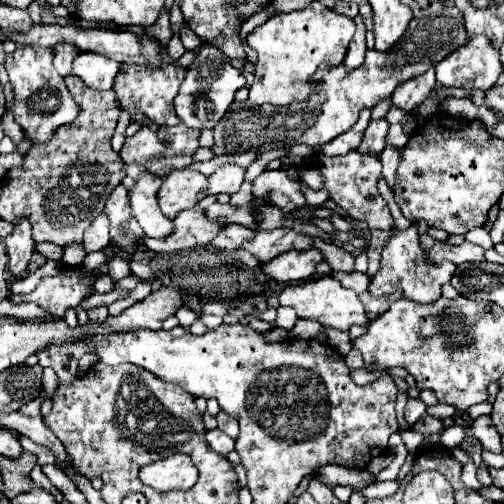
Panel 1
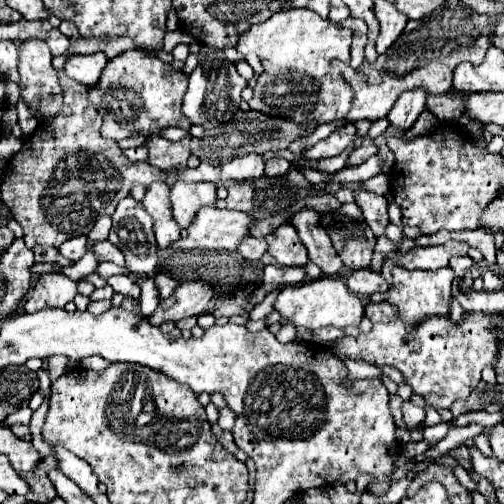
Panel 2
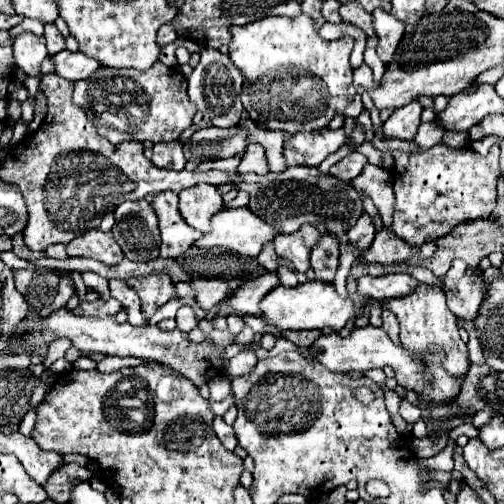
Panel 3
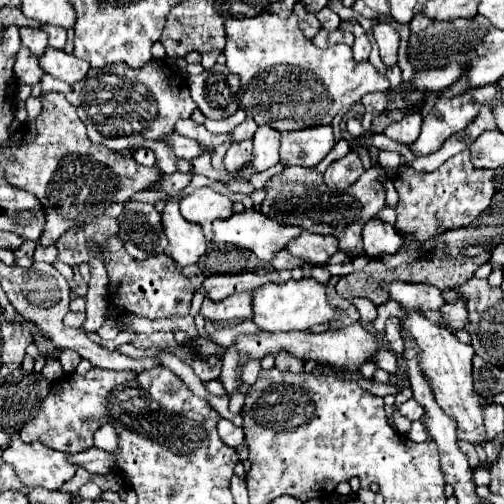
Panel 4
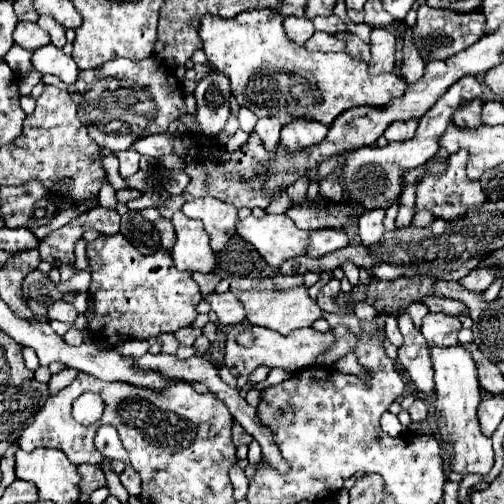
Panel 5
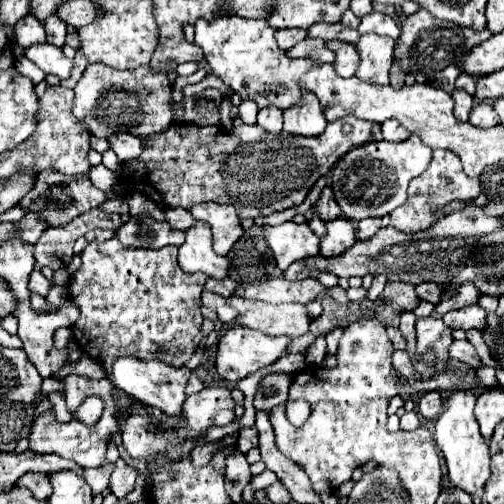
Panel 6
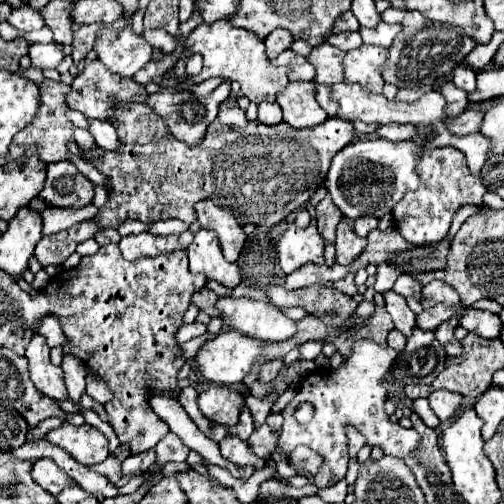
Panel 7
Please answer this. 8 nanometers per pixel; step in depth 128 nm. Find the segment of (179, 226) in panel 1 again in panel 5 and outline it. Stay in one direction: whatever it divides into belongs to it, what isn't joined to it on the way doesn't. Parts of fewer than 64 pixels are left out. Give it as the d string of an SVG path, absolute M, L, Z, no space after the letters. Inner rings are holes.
M266 214L262 218L248 216L236 224L234 236L252 244L270 268L280 268L286 258L306 254L308 232L296 228L296 224L284 214Z

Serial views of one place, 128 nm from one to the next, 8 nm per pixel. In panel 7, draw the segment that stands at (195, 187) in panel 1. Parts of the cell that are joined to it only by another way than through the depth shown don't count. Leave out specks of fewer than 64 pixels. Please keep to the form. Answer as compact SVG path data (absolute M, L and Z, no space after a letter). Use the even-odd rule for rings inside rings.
M202 200L200 204L196 204L196 214L202 228L214 230L218 234L224 258L228 262L236 262L246 242L246 234L242 226L236 222L234 214L230 210L216 206L212 200Z

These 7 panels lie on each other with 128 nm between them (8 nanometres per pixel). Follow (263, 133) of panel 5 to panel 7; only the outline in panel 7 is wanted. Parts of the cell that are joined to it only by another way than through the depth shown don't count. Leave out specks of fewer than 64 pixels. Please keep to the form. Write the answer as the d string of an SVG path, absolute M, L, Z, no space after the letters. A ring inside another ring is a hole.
M262 102L258 106L258 120L268 124L268 126L276 126L282 122L282 112L280 112L280 106L276 102Z

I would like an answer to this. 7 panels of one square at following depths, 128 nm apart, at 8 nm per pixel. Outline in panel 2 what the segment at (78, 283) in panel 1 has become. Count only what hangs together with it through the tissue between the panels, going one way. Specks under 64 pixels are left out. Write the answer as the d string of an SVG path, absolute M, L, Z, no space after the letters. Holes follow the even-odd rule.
M44 274L38 278L36 286L24 300L26 312L36 312L44 308L64 308L76 296L76 282L64 274Z

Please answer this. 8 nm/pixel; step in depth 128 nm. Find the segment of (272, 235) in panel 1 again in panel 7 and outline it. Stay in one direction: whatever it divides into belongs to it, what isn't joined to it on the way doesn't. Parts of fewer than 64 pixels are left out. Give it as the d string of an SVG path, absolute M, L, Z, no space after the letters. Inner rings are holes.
M344 218L336 228L336 262L350 264L366 248L366 238L356 236L354 224Z

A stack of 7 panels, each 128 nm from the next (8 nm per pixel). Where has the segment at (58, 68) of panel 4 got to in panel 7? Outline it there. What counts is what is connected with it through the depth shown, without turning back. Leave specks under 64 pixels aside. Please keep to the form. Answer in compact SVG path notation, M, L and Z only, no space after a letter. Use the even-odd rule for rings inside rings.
M56 42L50 44L30 44L28 56L32 60L32 68L58 68L60 62L64 60L62 46Z

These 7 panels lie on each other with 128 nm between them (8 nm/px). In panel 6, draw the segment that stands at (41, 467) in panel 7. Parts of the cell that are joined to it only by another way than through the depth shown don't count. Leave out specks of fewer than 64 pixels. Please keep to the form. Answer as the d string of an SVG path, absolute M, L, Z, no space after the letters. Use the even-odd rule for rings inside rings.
M26 474L16 482L16 488L28 488L36 496L36 500L46 500L52 494L46 474Z

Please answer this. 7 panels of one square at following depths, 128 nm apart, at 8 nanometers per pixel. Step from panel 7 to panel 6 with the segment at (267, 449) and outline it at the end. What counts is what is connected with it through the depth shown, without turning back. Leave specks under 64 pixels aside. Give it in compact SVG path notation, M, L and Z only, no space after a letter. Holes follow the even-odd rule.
M242 428L240 430L240 436L238 436L238 442L236 442L236 446L238 446L238 450L242 452L242 454L246 454L250 448L254 448L258 444L258 432L254 430L254 428Z

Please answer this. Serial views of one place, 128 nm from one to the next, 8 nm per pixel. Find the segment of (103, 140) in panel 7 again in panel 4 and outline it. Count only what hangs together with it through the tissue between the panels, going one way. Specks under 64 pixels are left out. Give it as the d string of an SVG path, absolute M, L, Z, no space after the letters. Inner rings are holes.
M172 134L164 142L170 144L174 148L176 156L184 158L184 160L194 160L202 154L212 154L214 152L212 146L202 146L198 140L192 140L192 138L186 138L186 136L180 136L180 134Z

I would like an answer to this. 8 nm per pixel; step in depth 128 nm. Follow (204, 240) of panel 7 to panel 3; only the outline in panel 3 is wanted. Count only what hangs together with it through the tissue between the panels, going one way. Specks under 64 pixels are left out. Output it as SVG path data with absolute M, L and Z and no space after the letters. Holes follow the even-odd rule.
M160 192L152 200L152 208L158 216L158 226L160 226L160 236L162 236L162 246L160 246L162 258L182 256L192 246L192 242L202 236L200 232L184 224L178 212L176 200L178 196L174 192Z

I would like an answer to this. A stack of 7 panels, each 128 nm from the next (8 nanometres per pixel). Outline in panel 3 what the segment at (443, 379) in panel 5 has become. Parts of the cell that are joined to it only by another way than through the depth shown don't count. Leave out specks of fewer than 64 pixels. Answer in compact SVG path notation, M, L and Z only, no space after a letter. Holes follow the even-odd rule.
M440 278L440 286L434 284L418 284L408 296L392 298L392 300L378 300L382 310L390 310L396 314L400 322L400 342L410 348L412 352L424 352L430 344L440 344L446 350L444 368L454 376L464 376L468 372L468 350L462 338L458 336L456 316L446 306L446 288L444 280Z

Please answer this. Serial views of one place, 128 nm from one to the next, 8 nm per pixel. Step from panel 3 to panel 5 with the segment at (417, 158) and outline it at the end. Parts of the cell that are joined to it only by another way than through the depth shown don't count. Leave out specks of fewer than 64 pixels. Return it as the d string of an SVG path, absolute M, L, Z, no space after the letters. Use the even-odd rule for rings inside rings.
M456 152L448 158L446 170L436 176L436 174L426 174L416 188L416 212L428 210L434 218L442 218L446 222L460 220L470 208L482 208L488 202L488 196L478 180L470 180L466 176L466 160L468 152Z

